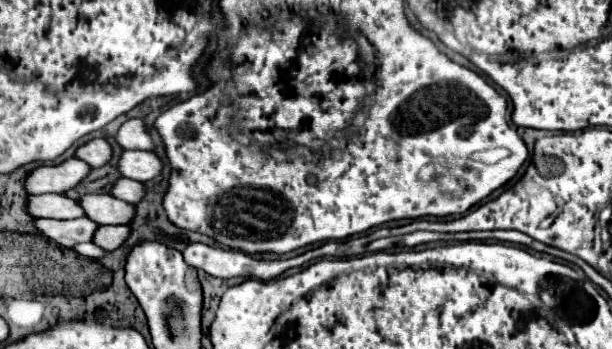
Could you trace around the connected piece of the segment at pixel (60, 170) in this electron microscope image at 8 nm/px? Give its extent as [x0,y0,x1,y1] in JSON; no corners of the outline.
[24,158,90,194]

